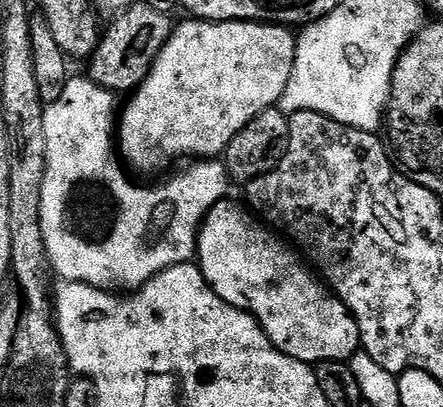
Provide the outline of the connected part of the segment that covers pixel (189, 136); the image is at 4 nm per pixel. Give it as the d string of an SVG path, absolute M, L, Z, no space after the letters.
M195 18L185 19L185 24L177 23L172 30L172 37L162 46L150 74L141 82L139 88L131 93L128 105L123 105L118 116L118 156L121 161L133 173L141 172L144 176L156 176L159 172L167 173L175 160L180 160L183 156L188 158L220 158L227 152L230 142L247 124L254 122L258 114L262 114L268 108L275 108L279 105L282 94L290 82L290 74L294 70L294 58L296 57L296 36L293 29L279 24L267 22L253 22L250 20L197 20Z

